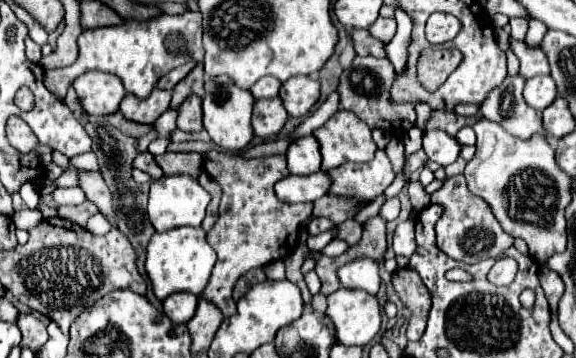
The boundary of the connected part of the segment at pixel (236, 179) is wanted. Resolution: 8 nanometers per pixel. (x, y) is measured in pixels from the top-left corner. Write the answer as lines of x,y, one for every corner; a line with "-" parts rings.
206,151
202,153
202,159
204,171
220,183
224,195
220,201
220,217
206,237
210,247
216,251
218,261
200,297
206,297
224,313
224,317
230,317
236,311
236,303
232,299
236,281
254,267
264,267
288,257
296,249
300,227
312,215
312,205
288,205
276,197
274,183
280,177
290,175
284,155
246,159
234,153

